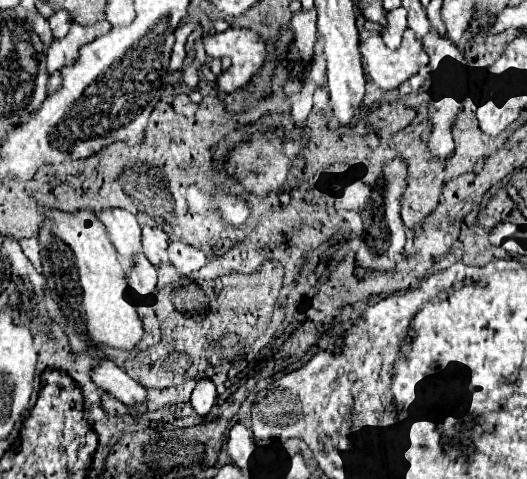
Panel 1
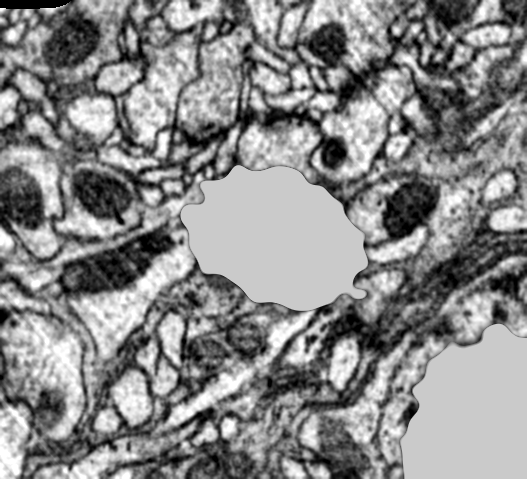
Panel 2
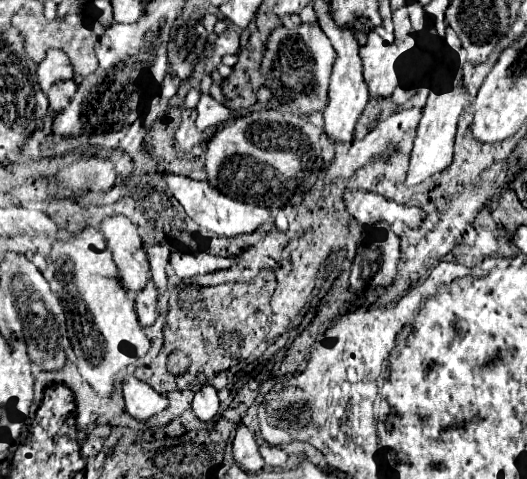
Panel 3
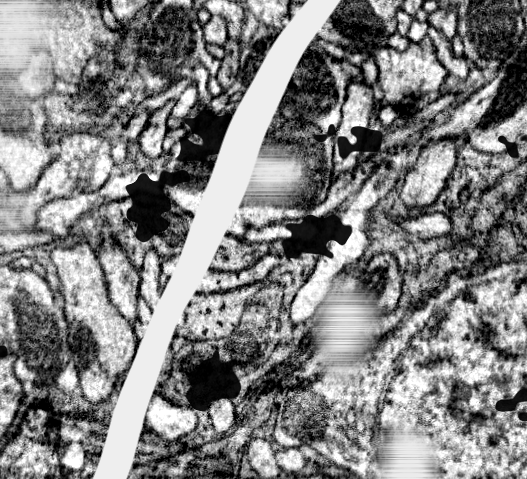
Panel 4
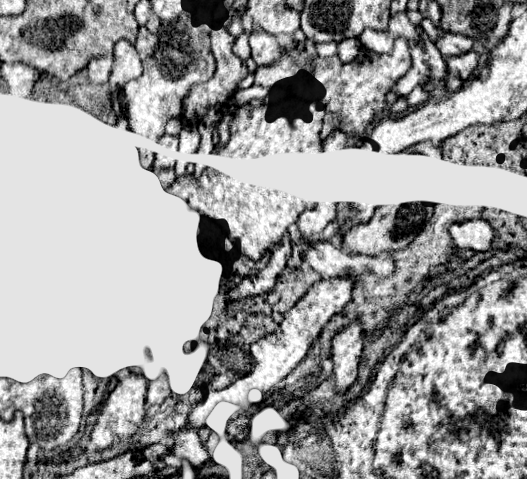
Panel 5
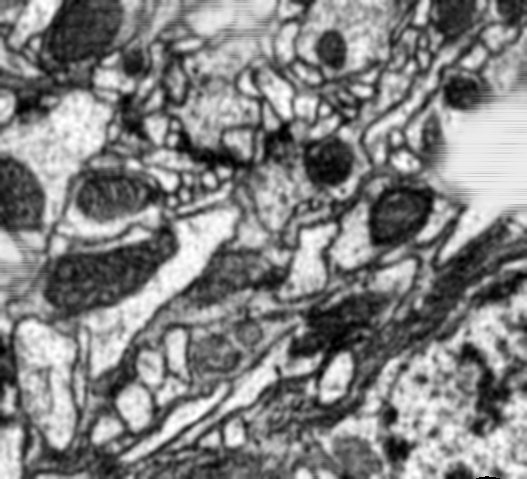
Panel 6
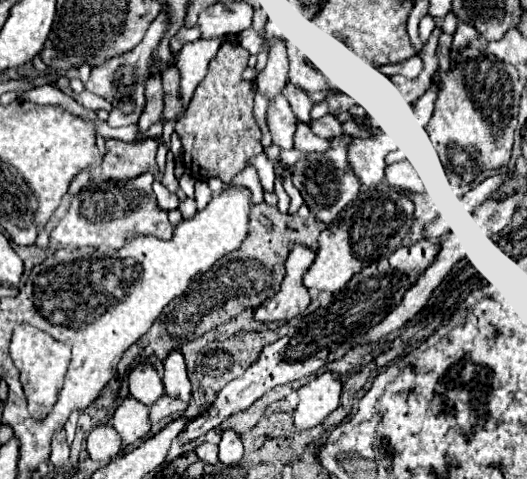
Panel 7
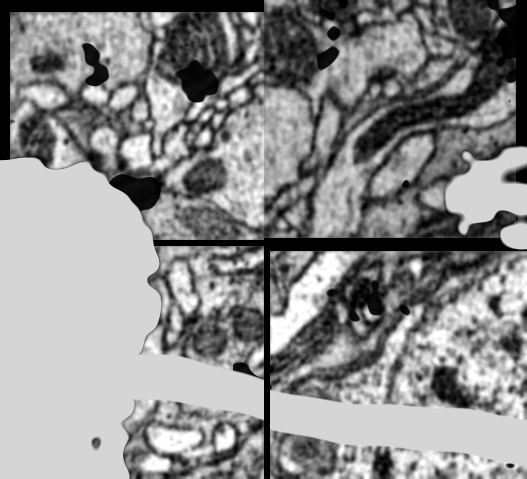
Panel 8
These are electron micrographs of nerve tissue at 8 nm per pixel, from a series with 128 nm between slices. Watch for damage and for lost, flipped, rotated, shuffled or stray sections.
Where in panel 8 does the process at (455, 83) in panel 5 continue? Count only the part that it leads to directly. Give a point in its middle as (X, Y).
(438, 68)

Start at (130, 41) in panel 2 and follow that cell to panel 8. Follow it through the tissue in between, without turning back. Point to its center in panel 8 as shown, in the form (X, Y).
(125, 96)

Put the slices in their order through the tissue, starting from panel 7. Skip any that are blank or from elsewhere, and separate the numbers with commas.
7, 6, 2, 5, 8, 4, 3, 1

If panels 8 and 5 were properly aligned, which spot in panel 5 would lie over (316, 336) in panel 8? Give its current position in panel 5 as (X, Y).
(305, 365)

